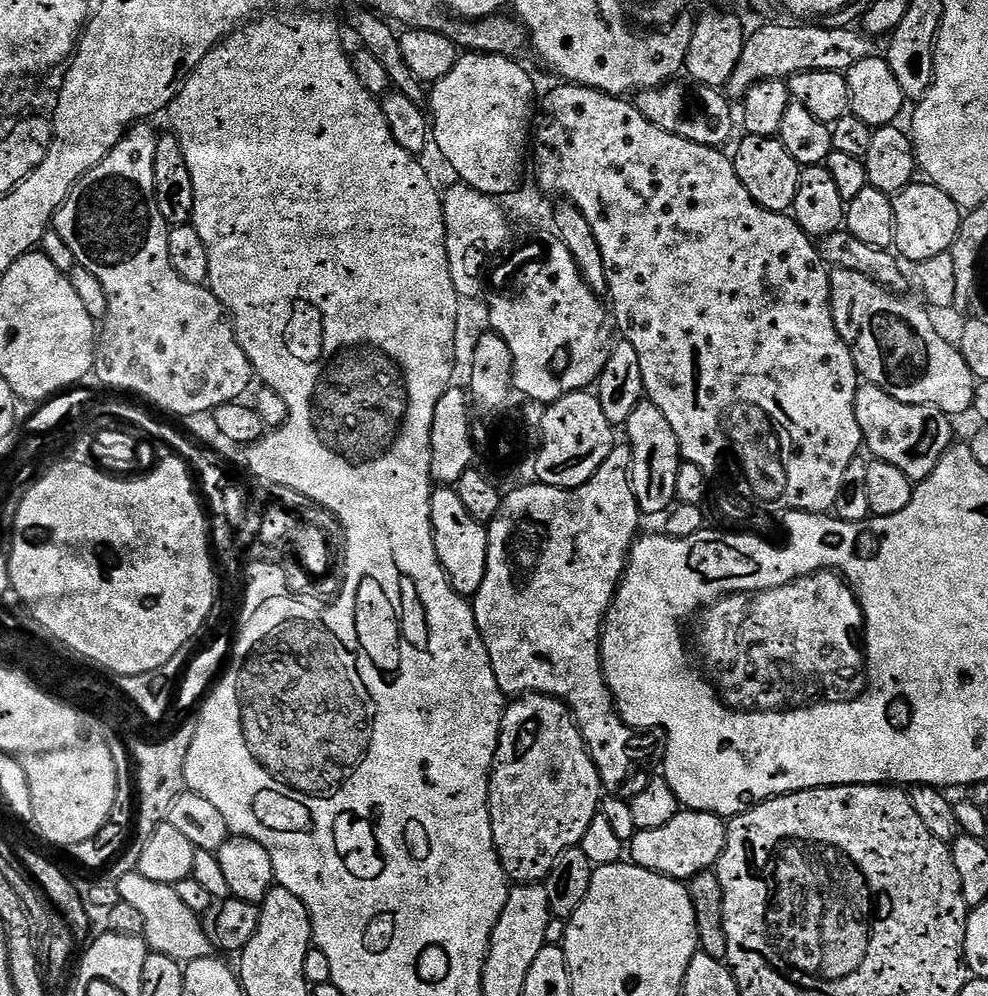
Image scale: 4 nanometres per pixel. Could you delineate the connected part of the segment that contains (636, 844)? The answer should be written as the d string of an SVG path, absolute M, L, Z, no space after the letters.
M681 810L658 830L639 830L630 842L630 860L640 868L687 882L700 872L715 869L726 846L728 829L715 812Z

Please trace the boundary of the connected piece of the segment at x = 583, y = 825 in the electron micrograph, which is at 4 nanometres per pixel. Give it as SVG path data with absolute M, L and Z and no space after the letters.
M533 692L529 695L513 699L504 709L502 726L500 727L500 737L498 738L498 750L492 763L492 773L490 774L490 786L488 787L488 805L490 806L490 818L492 819L492 829L494 830L494 846L500 859L500 865L504 867L504 873L508 875L509 881L516 884L534 884L547 881L550 870L562 854L562 850L574 848L579 845L582 834L594 822L594 818L602 808L602 793L604 784L600 781L598 766L592 760L592 755L588 752L586 742L582 738L580 728L576 725L576 719L572 716L572 711L562 700L557 700L554 696L544 696L541 692Z

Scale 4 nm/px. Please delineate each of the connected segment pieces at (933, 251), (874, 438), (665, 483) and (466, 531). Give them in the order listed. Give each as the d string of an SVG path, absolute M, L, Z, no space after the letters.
M923 183L908 184L892 196L896 231L895 251L905 261L912 260L911 263L916 266L943 252L951 252L952 243L958 238L962 219L962 209L952 201L950 194L943 192L936 184Z
M867 382L861 383L856 389L854 414L864 435L863 447L867 451L869 448L875 459L890 462L890 466L898 466L898 470L902 470L902 474L914 482L928 477L954 444L953 421L948 413L932 404L898 402L898 398L886 394L886 390Z
M643 399L630 414L626 425L626 443L632 449L632 489L641 513L645 517L667 513L677 503L678 470L682 463L678 438L674 426L666 422L666 414L654 406L650 399Z
M433 487L430 498L430 522L434 550L438 554L438 562L444 567L448 581L459 596L471 598L482 586L482 578L486 574L486 558L488 557L488 529L480 524L466 510L462 498L458 498L455 487Z

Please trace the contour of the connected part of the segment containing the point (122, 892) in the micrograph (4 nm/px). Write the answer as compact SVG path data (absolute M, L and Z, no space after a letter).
M137 870L126 874L126 878L115 881L114 887L117 897L142 916L145 927L143 937L148 941L148 947L152 952L160 952L181 962L213 955L214 949L208 941L208 935L204 933L201 917L196 916L194 910L189 910L179 900L173 885L153 882Z

